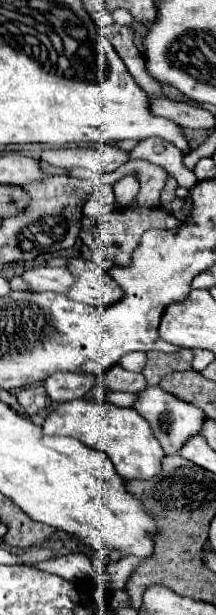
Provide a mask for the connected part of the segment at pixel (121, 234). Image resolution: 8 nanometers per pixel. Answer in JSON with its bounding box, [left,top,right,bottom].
[81,207,183,265]

